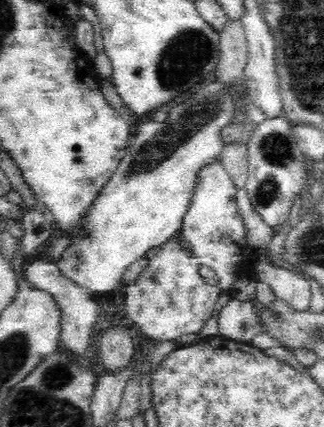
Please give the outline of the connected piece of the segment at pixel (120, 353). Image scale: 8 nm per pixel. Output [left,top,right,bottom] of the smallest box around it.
[99,323,135,372]

